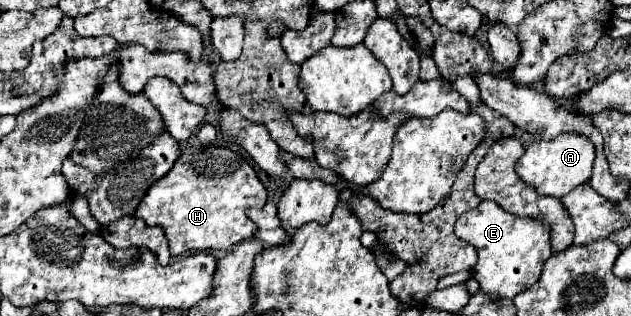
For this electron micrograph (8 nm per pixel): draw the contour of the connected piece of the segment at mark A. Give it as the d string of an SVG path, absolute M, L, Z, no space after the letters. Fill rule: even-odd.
M564 133L558 135L552 141L536 141L532 143L524 157L516 163L516 173L522 181L526 181L530 187L534 187L538 193L558 197L562 199L566 193L570 193L574 187L586 183L592 175L592 163L594 163L594 143L580 135L580 133Z

